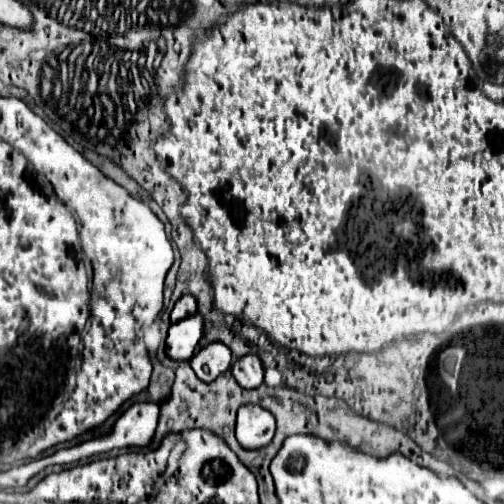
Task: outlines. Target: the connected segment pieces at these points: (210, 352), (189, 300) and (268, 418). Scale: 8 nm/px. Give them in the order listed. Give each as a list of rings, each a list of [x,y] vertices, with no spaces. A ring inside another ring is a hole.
[[[212,342],[204,346],[192,358],[192,368],[202,382],[214,382],[232,366],[232,352],[222,342]]]
[[[186,294],[186,296],[182,296],[182,298],[176,302],[170,318],[172,318],[172,322],[178,322],[178,320],[182,320],[182,318],[186,318],[186,316],[196,314],[196,310],[198,310],[196,298],[190,296],[190,294]]]
[[[246,404],[238,410],[236,420],[236,440],[244,450],[258,450],[272,442],[276,430],[274,416],[264,408]]]

